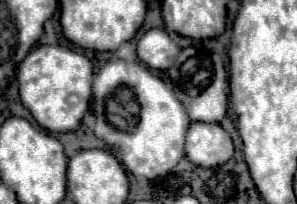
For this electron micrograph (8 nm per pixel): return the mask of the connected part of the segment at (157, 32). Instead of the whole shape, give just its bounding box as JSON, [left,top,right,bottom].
[137,29,179,71]

